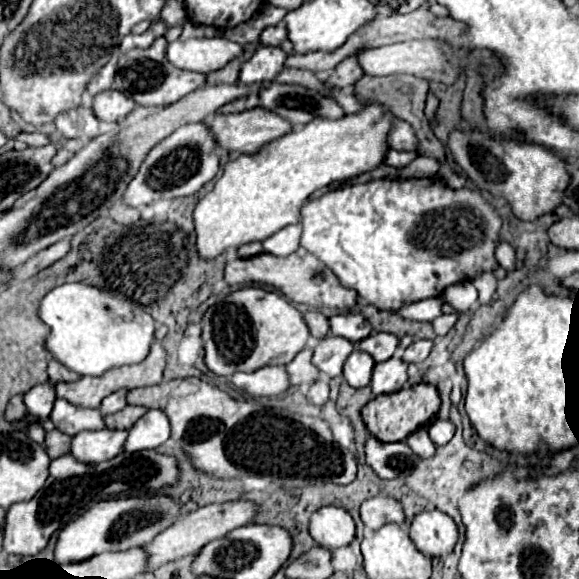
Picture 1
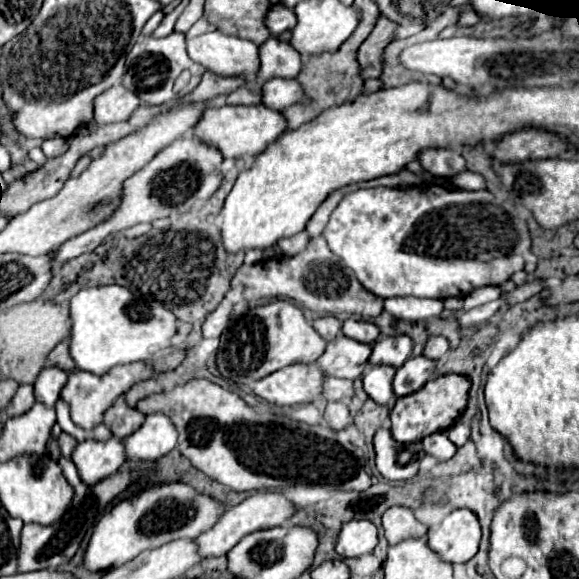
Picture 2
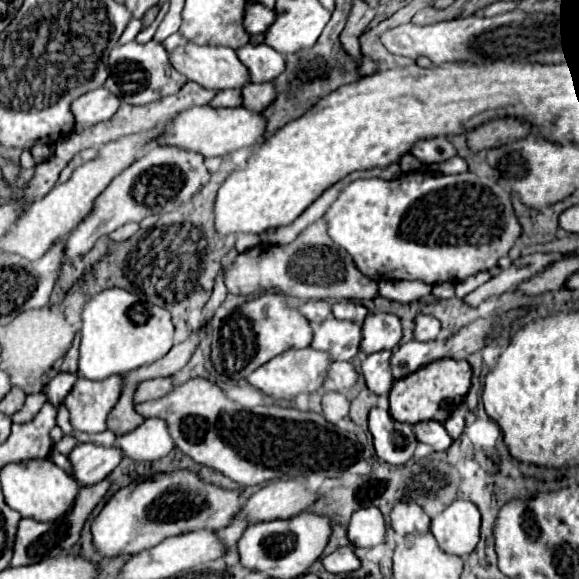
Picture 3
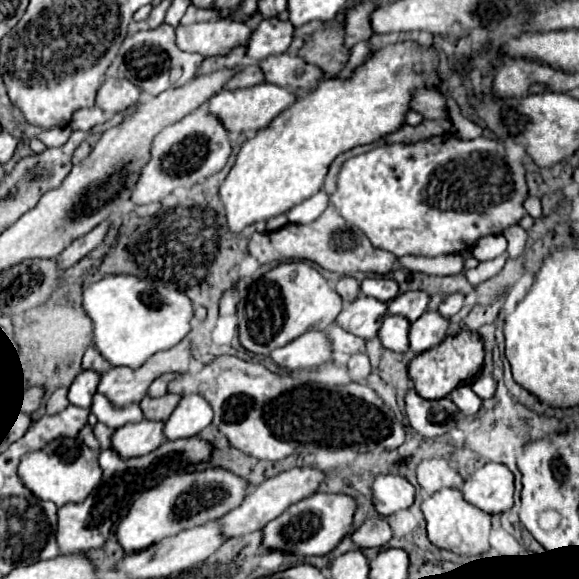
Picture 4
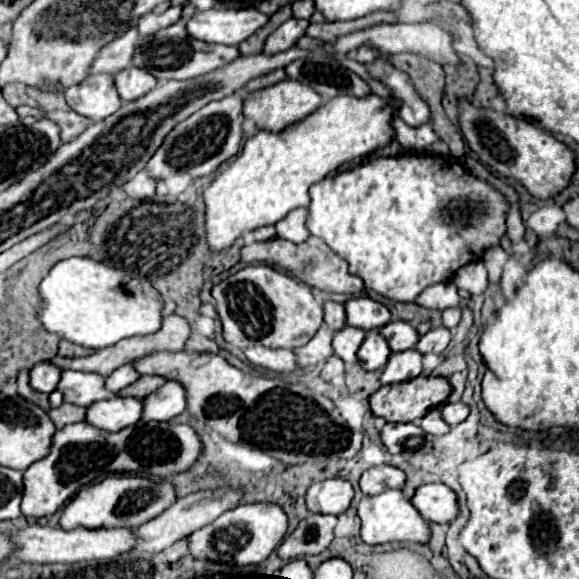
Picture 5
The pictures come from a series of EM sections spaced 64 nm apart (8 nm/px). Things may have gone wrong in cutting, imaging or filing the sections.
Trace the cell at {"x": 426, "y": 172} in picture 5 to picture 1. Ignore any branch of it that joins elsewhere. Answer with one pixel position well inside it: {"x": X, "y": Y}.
{"x": 396, "y": 242}

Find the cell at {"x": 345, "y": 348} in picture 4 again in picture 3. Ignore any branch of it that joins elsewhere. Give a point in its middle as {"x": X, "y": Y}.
{"x": 341, "y": 377}

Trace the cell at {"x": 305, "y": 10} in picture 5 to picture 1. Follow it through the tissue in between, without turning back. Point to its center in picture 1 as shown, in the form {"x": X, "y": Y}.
{"x": 273, "y": 36}

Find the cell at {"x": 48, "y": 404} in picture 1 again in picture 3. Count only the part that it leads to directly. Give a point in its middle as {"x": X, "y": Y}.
{"x": 63, "y": 383}

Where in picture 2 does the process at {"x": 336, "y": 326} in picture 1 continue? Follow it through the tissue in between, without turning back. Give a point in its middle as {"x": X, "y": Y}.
{"x": 367, "y": 333}

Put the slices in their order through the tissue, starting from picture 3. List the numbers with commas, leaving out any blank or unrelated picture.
3, 2, 4, 1, 5

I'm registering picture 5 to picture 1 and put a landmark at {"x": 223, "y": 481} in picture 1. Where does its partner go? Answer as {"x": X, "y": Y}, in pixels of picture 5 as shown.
{"x": 231, "y": 459}

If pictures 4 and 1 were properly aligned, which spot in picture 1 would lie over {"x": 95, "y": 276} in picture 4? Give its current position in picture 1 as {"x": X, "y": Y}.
{"x": 64, "y": 283}

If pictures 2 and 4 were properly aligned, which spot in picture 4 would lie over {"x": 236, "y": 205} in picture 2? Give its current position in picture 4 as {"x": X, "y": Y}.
{"x": 241, "y": 177}

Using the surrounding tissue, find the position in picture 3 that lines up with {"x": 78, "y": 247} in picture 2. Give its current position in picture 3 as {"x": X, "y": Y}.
{"x": 73, "y": 250}

